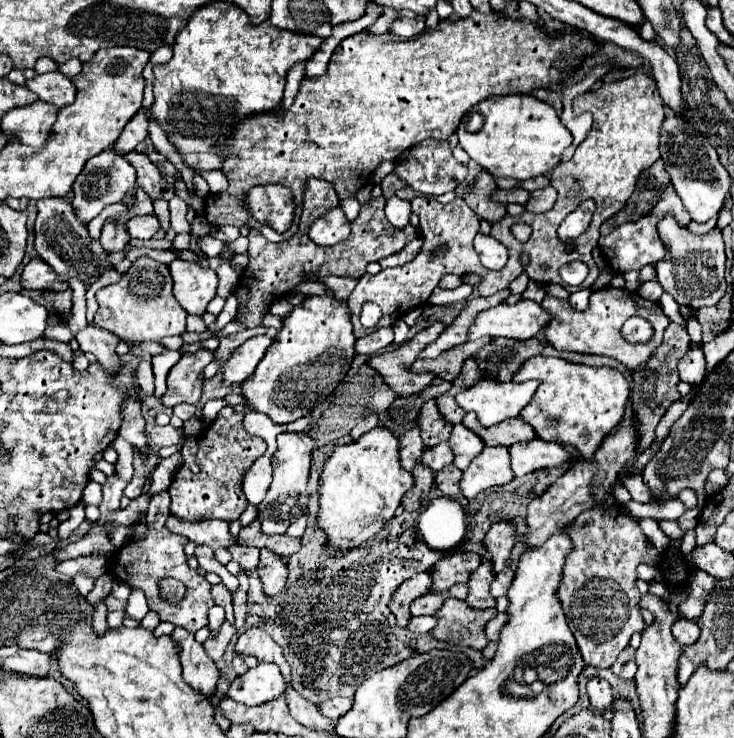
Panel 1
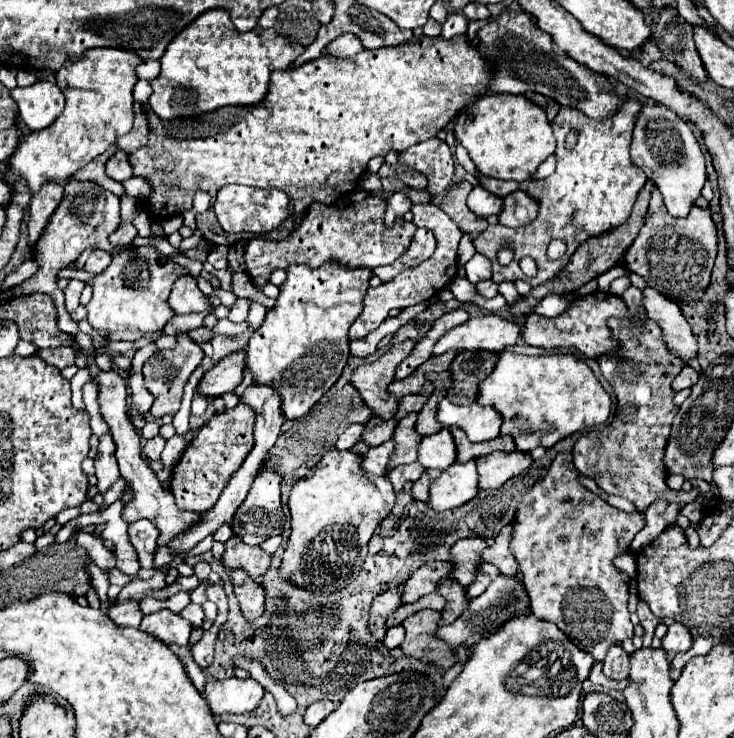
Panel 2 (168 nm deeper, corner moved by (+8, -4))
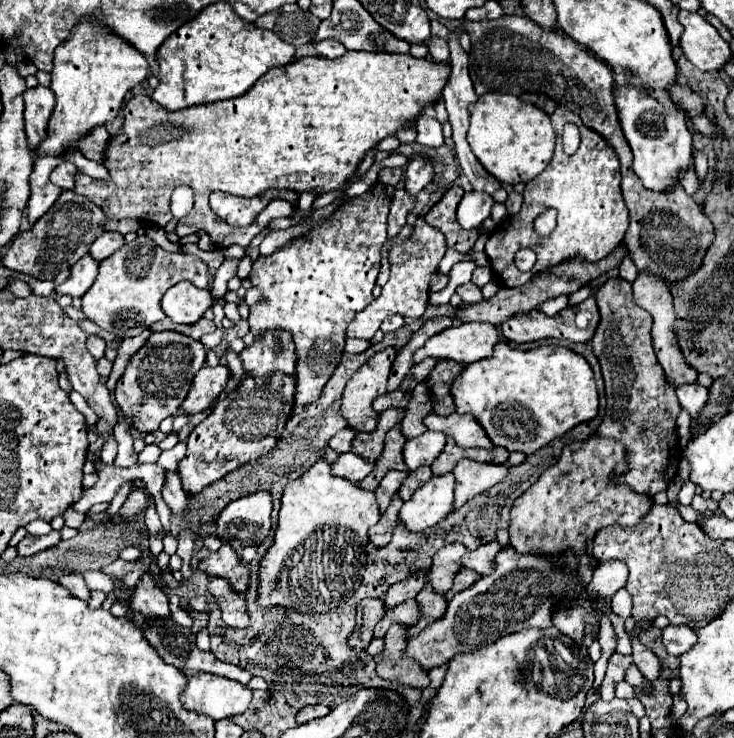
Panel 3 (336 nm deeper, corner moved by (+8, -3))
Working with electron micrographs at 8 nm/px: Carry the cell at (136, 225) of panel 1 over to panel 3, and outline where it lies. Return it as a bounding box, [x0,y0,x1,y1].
[90,233,124,261]

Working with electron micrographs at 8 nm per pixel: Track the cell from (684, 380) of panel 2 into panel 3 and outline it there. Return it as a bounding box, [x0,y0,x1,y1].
[676,383,708,433]

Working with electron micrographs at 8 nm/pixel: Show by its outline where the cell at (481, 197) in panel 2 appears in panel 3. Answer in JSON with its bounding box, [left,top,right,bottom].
[456,191,494,235]

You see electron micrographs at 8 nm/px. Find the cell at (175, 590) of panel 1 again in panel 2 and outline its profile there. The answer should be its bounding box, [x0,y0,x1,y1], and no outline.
[128,520,158,568]

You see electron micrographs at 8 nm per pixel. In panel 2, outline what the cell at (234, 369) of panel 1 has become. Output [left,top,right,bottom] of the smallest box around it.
[200,352,244,396]

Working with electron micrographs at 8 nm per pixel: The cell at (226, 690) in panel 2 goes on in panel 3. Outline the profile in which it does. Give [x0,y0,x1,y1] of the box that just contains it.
[182,673,252,721]

